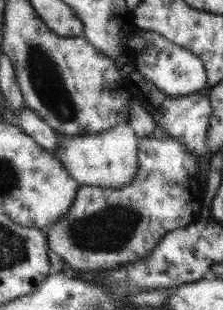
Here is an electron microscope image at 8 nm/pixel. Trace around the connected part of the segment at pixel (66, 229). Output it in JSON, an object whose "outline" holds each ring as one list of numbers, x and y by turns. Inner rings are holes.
{"outline":[[155,124,150,137,140,137,137,147,139,168,137,176,120,189,93,188,80,185,71,208,44,231,50,251,60,255,63,263,77,271,116,269,119,265,134,263,151,254,161,239,173,229,194,224,203,206,204,187,197,180,197,167,193,153,174,139,161,125]]}

